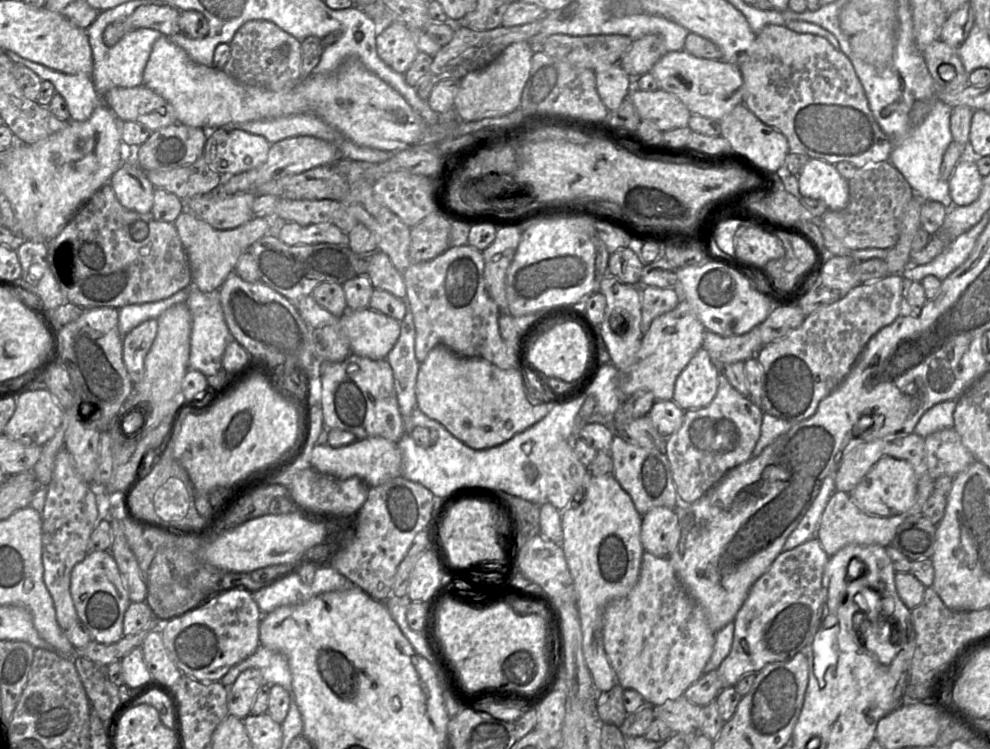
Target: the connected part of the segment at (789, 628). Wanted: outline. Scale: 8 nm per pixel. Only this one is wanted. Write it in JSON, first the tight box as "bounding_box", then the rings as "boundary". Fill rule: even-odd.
{"bounding_box":[717,536,829,687],"boundary":[[[814,536],[799,546],[782,551],[767,571],[752,585],[748,596],[734,619],[734,637],[731,650],[717,673],[722,687],[733,687],[748,673],[758,673],[774,662],[791,660],[806,645],[811,644],[821,626],[826,611],[826,591],[822,579],[829,555]]]}

